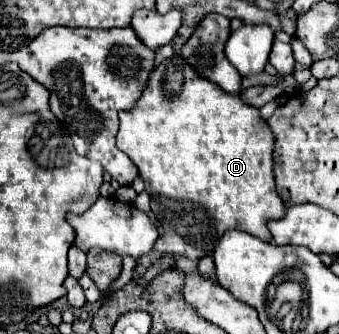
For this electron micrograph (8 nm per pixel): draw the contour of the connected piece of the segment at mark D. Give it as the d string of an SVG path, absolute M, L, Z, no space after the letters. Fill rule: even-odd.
M173 55L157 65L143 97L129 113L123 111L119 121L117 147L137 165L139 175L145 181L145 191L151 195L151 211L165 231L155 245L157 251L199 261L213 253L219 239L229 229L247 231L265 243L271 241L267 221L281 219L285 213L285 205L275 189L271 167L273 135L269 125L259 117L259 109L243 103L239 93L225 93L215 83L195 75L181 55Z

